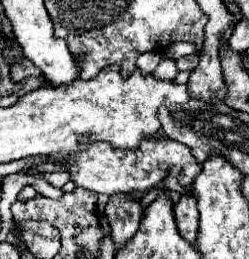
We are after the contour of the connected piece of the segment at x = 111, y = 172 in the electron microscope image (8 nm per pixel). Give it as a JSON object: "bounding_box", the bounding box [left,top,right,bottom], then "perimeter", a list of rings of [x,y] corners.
{"bounding_box":[48,136,200,196],"perimeter":[[[82,136],[78,152],[50,154],[48,160],[54,164],[64,164],[64,170],[70,174],[70,178],[76,186],[94,190],[98,194],[108,194],[108,196],[116,194],[116,192],[142,194],[142,192],[154,188],[160,180],[164,180],[170,166],[182,168],[180,184],[186,188],[192,186],[194,178],[200,172],[200,164],[190,154],[190,148],[180,142],[174,142],[174,140],[146,140],[146,142],[138,144],[138,150],[120,150],[108,142],[88,142],[86,136]]]}

